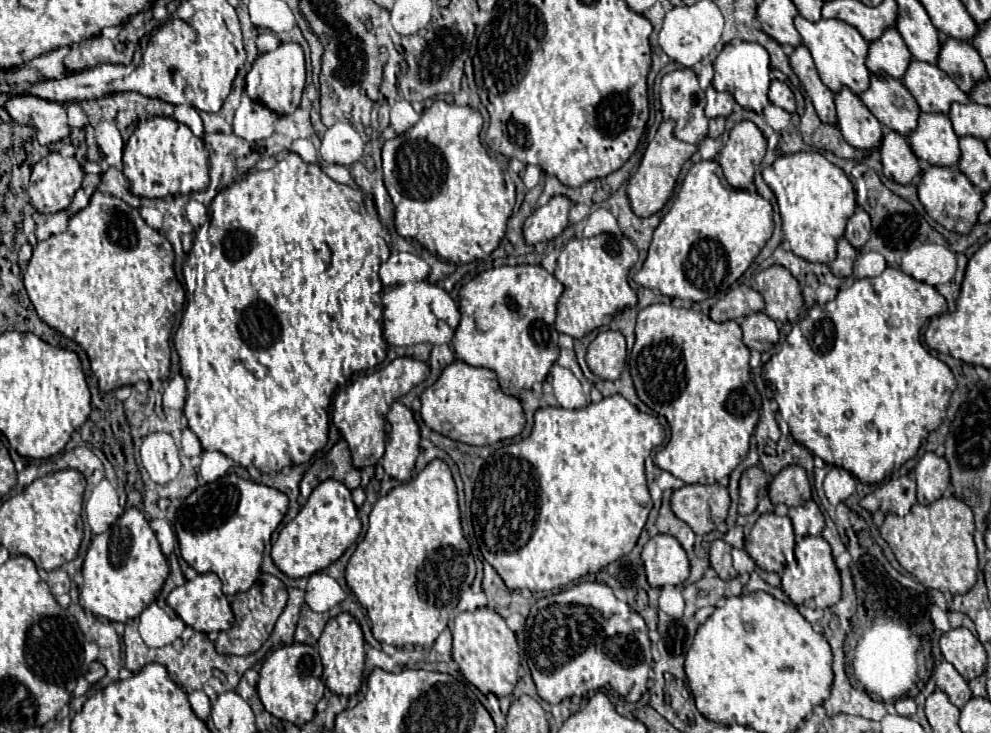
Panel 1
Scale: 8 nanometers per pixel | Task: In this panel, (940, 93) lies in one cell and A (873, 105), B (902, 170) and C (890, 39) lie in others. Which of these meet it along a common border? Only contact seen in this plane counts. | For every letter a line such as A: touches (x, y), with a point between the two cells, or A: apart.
A: touches (911, 94)
B: apart
C: touches (906, 69)

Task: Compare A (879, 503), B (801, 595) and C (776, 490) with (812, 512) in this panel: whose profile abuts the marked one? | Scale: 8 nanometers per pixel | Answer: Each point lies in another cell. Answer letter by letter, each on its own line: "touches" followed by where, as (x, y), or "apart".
A: apart
B: touches (809, 535)
C: touches (800, 504)

